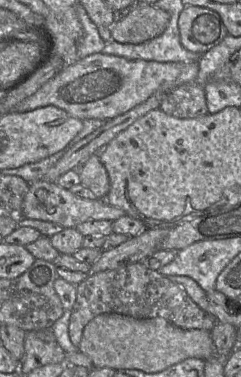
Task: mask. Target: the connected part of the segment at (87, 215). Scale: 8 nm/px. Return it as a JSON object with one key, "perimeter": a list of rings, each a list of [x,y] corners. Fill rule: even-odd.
{"perimeter":[[[37,180],[29,183],[29,190],[22,203],[20,216],[30,219],[50,221],[64,228],[76,227],[87,221],[110,220],[115,221],[126,213],[115,206],[111,206],[103,199],[87,199],[75,196],[69,189],[65,189],[57,182]]]}

